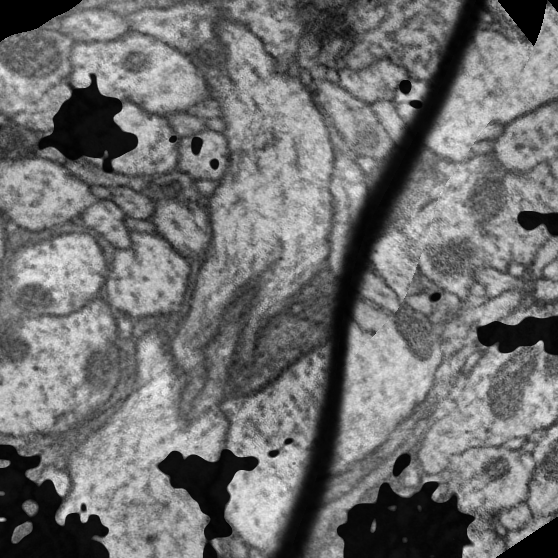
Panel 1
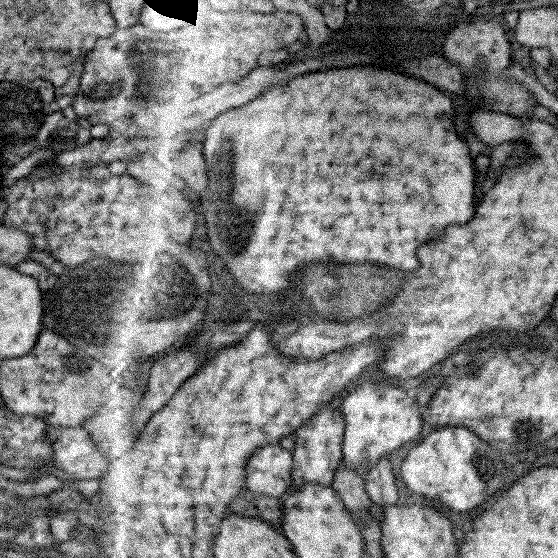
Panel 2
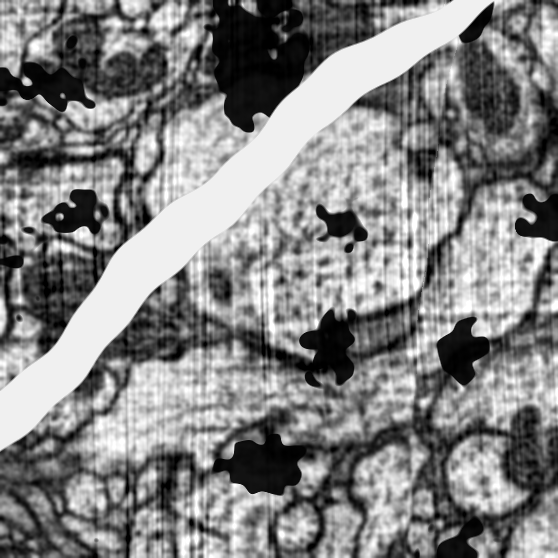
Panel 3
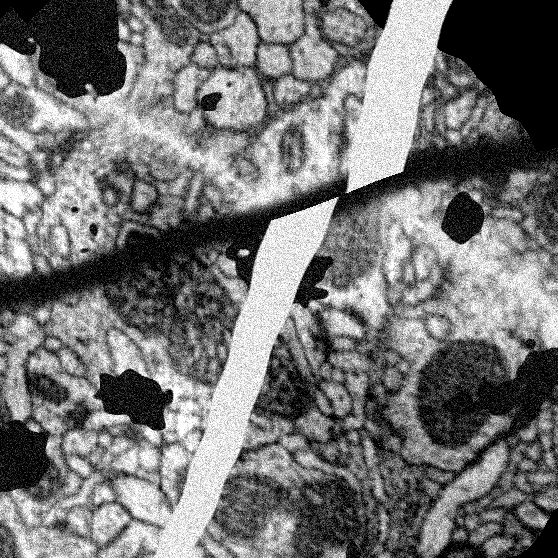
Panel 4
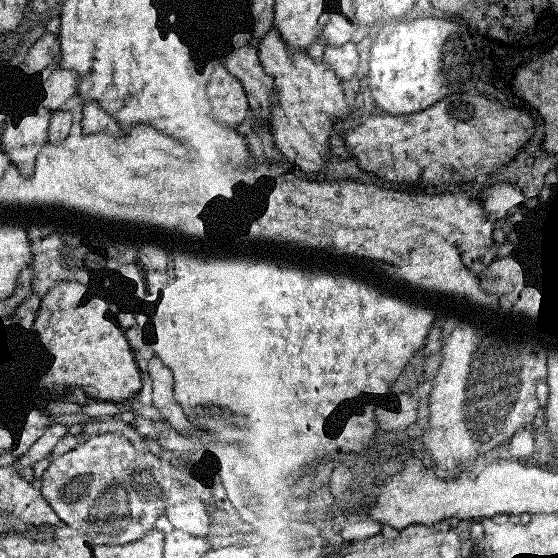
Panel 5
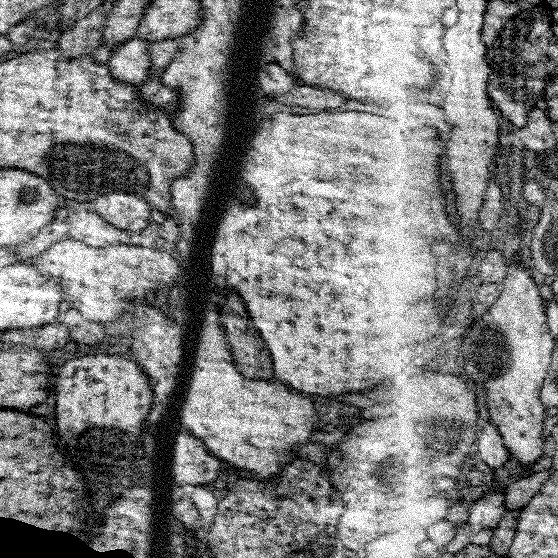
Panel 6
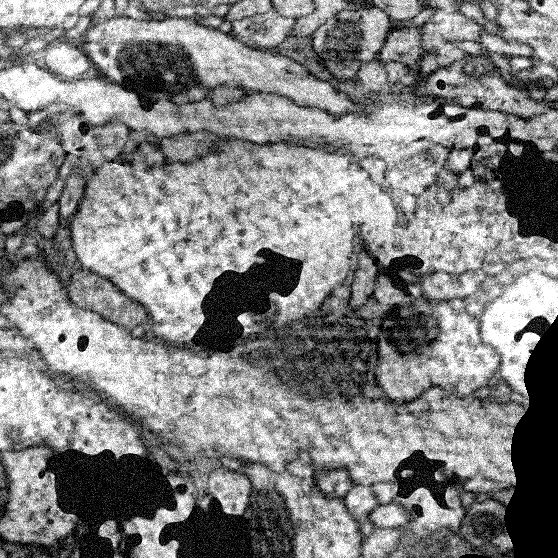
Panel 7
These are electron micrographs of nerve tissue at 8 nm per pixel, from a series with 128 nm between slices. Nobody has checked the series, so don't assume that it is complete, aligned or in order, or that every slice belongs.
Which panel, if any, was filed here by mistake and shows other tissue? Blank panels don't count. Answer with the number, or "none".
4

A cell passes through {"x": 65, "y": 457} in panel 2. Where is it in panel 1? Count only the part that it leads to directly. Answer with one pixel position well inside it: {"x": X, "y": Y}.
{"x": 373, "y": 82}

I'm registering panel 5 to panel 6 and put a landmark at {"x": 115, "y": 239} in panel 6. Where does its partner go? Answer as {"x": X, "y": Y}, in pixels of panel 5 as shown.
{"x": 255, "y": 83}

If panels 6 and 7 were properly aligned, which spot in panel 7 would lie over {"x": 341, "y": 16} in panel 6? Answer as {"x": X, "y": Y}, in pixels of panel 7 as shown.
{"x": 445, "y": 239}

